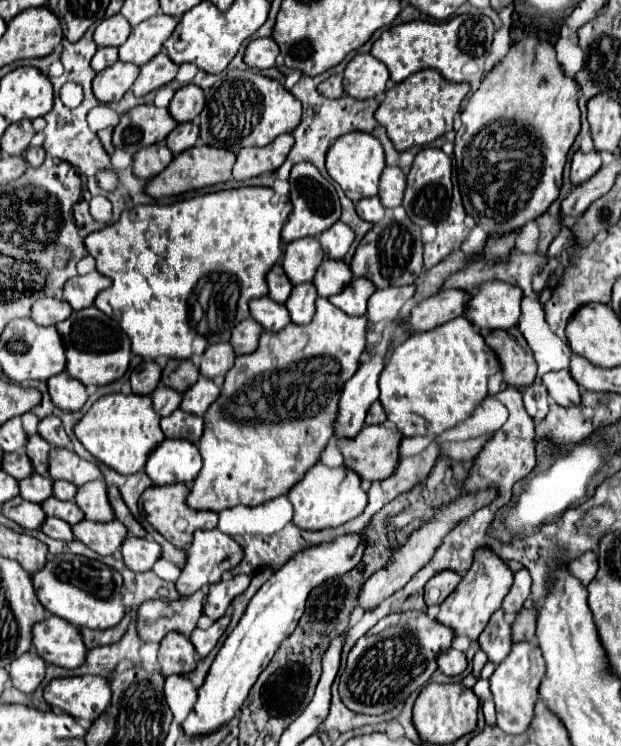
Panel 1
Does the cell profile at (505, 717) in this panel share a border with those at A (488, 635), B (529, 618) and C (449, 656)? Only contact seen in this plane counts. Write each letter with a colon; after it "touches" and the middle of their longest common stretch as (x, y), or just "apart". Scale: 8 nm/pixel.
A: touches (506, 655)
B: touches (523, 641)
C: apart

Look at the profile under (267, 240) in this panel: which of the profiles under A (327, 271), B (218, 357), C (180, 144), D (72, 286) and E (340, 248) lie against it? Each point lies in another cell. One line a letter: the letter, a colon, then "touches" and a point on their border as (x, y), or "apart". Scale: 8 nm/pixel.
A: apart
B: touches (211, 344)
C: apart
D: touches (104, 289)
E: apart

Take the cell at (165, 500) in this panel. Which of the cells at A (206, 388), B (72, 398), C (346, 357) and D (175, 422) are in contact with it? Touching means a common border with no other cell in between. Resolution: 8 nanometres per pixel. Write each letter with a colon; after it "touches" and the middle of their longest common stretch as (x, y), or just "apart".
A: apart
B: apart
C: touches (197, 509)
D: apart

